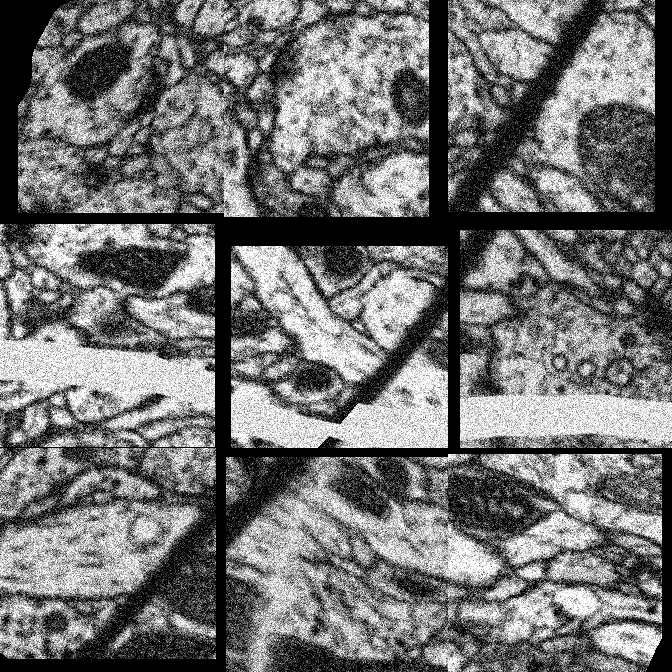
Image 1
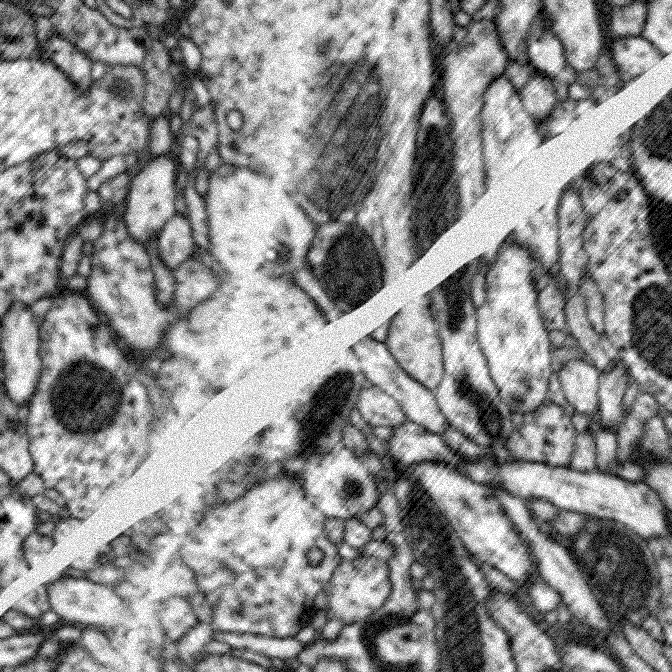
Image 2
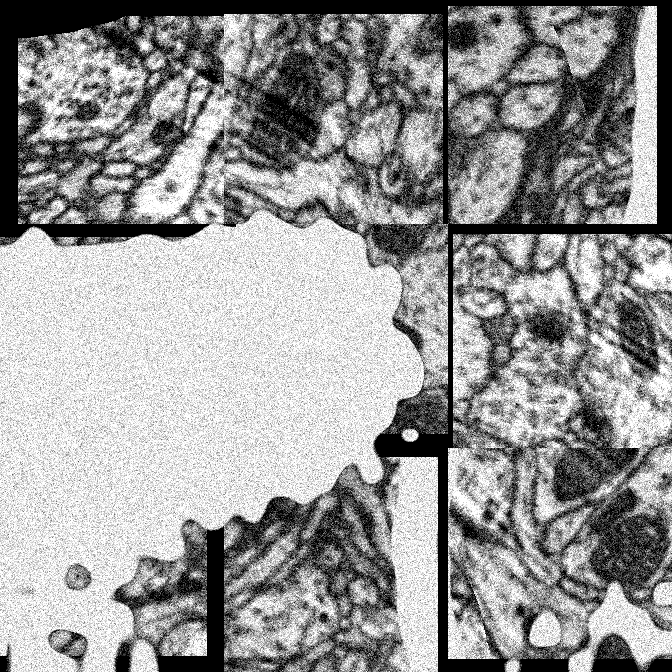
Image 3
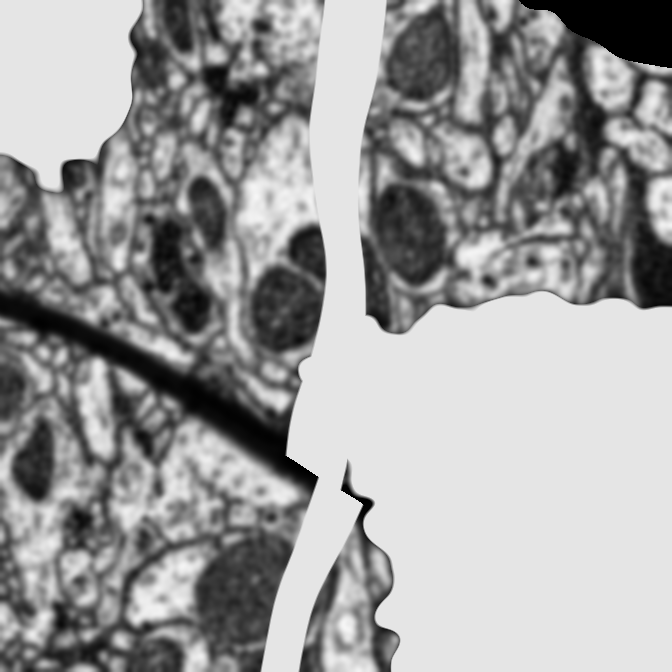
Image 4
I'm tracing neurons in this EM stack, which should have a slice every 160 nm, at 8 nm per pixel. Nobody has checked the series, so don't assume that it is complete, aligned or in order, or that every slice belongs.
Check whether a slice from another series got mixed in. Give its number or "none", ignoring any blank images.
none

